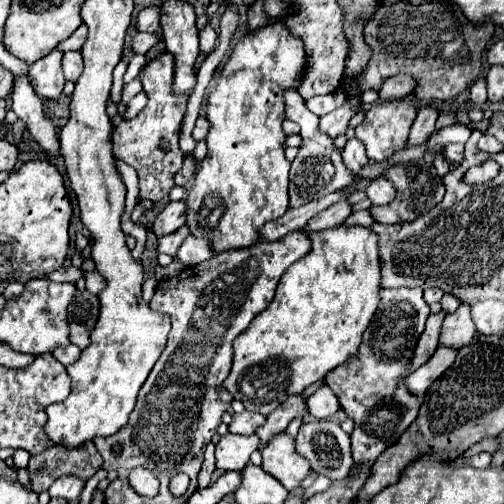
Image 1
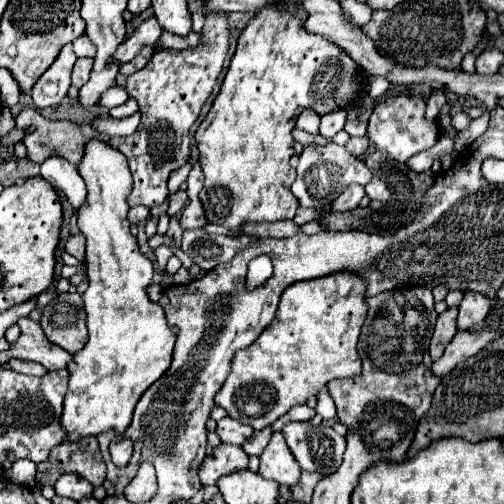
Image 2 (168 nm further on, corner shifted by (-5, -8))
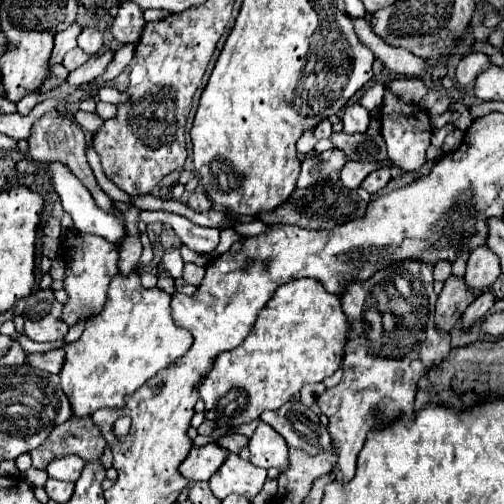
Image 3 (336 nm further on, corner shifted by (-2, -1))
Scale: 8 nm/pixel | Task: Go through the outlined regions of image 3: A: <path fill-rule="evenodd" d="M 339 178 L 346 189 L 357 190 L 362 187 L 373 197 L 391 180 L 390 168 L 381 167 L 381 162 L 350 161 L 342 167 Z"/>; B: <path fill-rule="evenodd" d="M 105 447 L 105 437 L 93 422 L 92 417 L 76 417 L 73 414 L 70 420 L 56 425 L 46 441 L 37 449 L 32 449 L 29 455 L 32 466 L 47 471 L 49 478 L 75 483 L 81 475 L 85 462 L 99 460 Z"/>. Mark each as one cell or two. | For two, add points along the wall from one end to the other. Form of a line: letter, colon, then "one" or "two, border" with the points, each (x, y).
A: two, border (381, 167), (370, 172), (361, 181), (360, 186)
B: two, border (85, 461), (75, 453), (56, 456), (45, 467), (45, 470)

